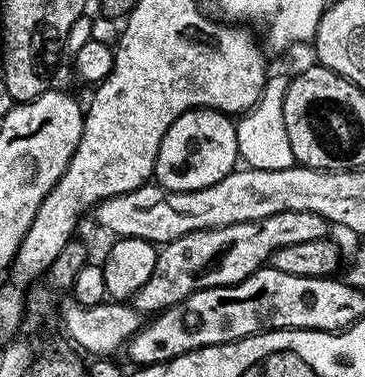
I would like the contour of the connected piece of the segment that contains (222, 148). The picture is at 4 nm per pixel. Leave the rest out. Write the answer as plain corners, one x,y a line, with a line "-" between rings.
191,109
182,113
161,139
154,180
172,193
188,193
225,179
240,160
235,127
236,122
228,114
215,109

